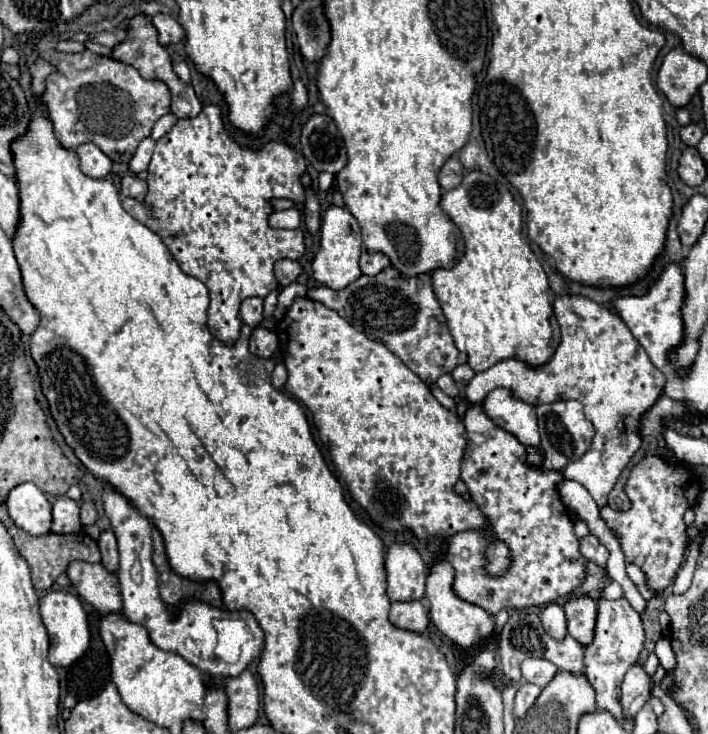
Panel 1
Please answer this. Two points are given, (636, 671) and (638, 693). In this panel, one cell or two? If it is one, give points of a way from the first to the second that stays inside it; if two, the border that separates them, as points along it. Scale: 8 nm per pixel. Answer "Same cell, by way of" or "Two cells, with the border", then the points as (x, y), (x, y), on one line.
Same cell, by way of (640, 682)

